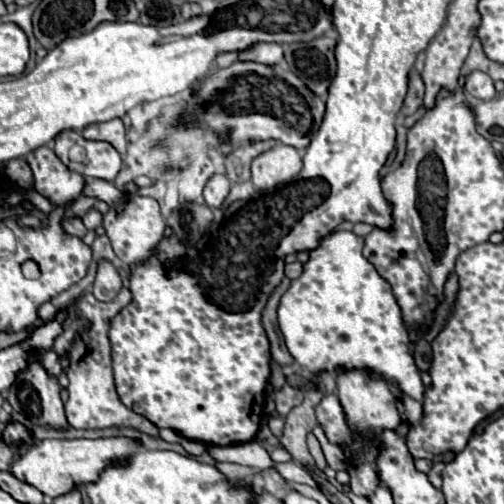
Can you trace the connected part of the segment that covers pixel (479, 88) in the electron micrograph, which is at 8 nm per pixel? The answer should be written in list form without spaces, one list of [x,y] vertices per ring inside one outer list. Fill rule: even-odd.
[[[473,71],[465,81],[465,91],[475,99],[493,99],[497,95],[491,77],[483,71]]]

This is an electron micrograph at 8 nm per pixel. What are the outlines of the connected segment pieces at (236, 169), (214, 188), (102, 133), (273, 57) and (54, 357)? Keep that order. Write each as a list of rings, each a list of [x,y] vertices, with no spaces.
[[[259,141],[259,143],[251,143],[251,145],[241,145],[237,149],[233,149],[227,157],[225,157],[225,171],[227,177],[231,181],[249,181],[251,179],[251,161],[261,155],[263,151],[271,149],[275,145],[275,141]]]
[[[213,173],[209,179],[207,179],[207,185],[205,185],[205,191],[203,191],[203,199],[209,207],[219,207],[225,197],[229,193],[229,179],[221,173]]]
[[[111,119],[111,121],[105,121],[105,123],[93,123],[89,127],[85,127],[81,131],[81,135],[85,139],[91,139],[91,141],[107,141],[111,143],[121,155],[125,153],[125,147],[127,147],[127,137],[125,137],[125,125],[121,119]]]
[[[257,43],[257,47],[249,47],[249,51],[239,53],[243,61],[257,61],[265,65],[277,65],[283,61],[283,49],[279,43]]]
[[[49,349],[49,351],[45,351],[45,353],[43,353],[43,367],[45,367],[51,375],[55,375],[55,377],[61,373],[59,355],[57,355],[53,349]]]

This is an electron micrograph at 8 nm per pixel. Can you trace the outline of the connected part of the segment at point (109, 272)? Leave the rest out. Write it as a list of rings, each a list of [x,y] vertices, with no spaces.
[[[105,259],[99,261],[97,277],[93,283],[93,295],[99,301],[111,301],[119,293],[119,289],[121,289],[121,277],[119,277],[119,271],[115,269],[115,265]]]

